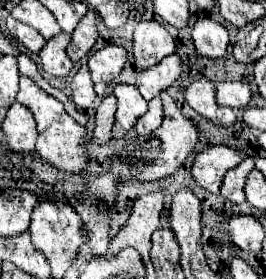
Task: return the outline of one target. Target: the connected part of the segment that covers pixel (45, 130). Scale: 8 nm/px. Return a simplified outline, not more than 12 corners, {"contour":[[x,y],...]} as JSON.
{"contour":[[31,77],[17,101],[35,115],[35,151],[67,175],[89,167],[85,127]]}

